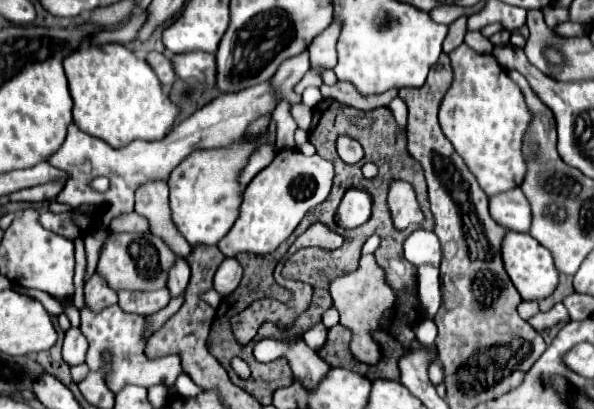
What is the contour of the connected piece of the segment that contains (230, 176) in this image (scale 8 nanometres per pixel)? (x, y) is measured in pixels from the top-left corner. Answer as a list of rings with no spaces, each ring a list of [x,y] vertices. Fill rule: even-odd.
[[[236,142],[228,148],[192,152],[186,160],[182,160],[170,174],[170,210],[172,222],[178,232],[188,240],[190,246],[216,246],[232,228],[238,216],[240,206],[240,186],[238,172],[248,162],[248,156],[260,144],[252,144],[252,148],[236,148]]]

